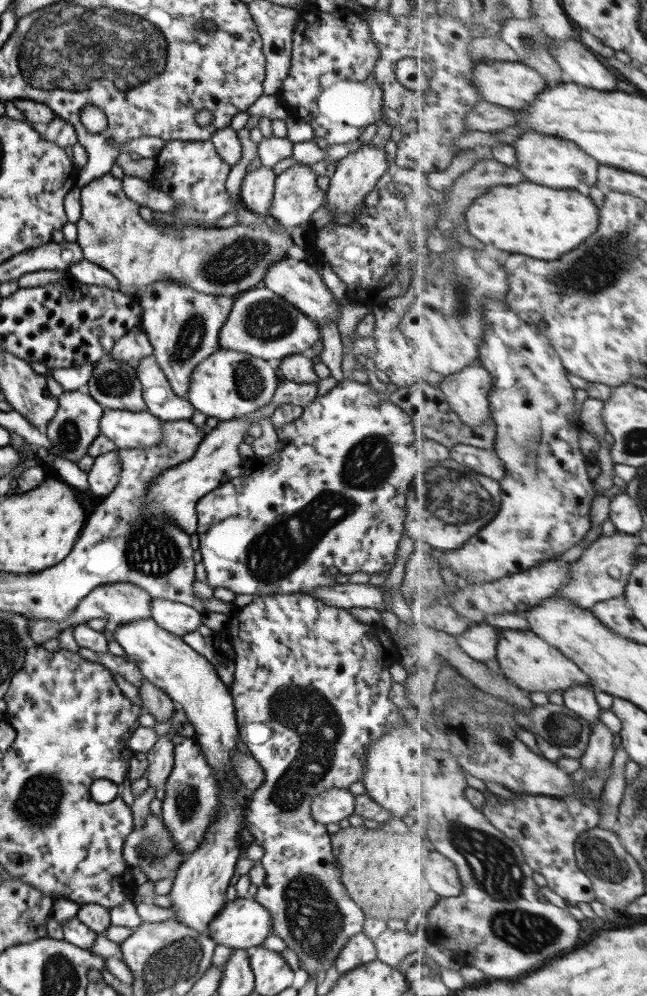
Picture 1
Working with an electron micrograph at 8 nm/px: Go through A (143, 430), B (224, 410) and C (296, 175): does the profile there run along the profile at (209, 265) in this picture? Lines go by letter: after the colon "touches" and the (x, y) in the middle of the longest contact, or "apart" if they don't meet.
A: apart
B: apart
C: touches (282, 226)

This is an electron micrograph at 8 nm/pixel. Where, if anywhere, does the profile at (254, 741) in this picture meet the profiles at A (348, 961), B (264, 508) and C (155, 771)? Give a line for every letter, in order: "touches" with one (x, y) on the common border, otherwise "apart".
A: touches (343, 945)
B: touches (278, 593)
C: apart

